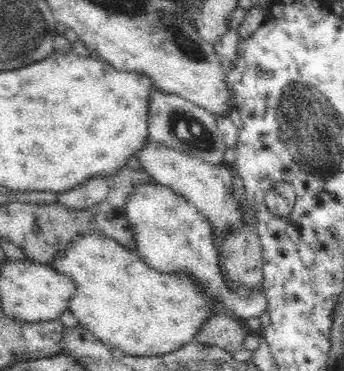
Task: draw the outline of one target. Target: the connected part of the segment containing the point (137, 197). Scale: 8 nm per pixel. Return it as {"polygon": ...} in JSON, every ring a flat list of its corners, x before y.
{"polygon":[[149,185,143,191,132,193,128,197,126,213,131,220,131,228,137,238,137,247,131,249,148,265,157,270,181,273,182,270,193,274,205,288,219,296,225,311,234,315,234,319,248,320,251,317,260,317,267,312,268,301,262,288,255,290,249,297,233,292,225,284,225,276,221,271,217,242,210,232,209,224,197,213,194,206,179,192,169,186]]}

